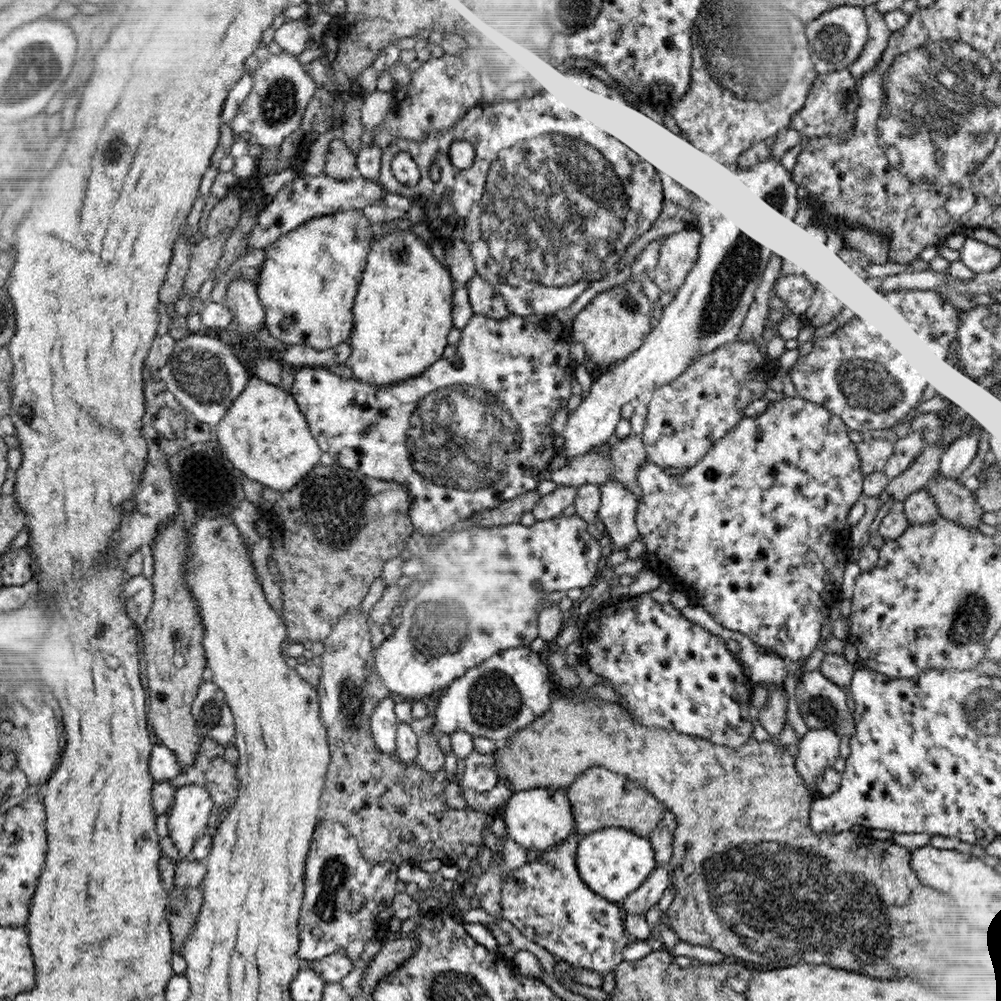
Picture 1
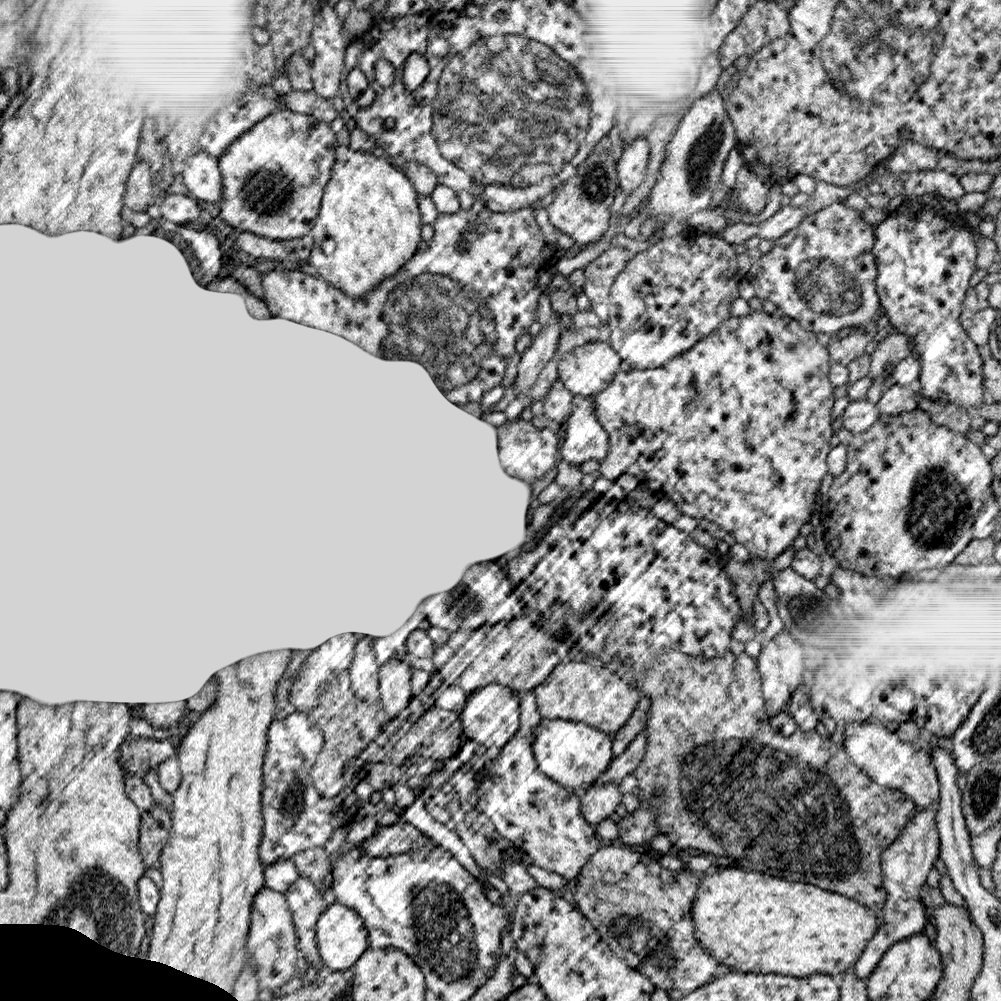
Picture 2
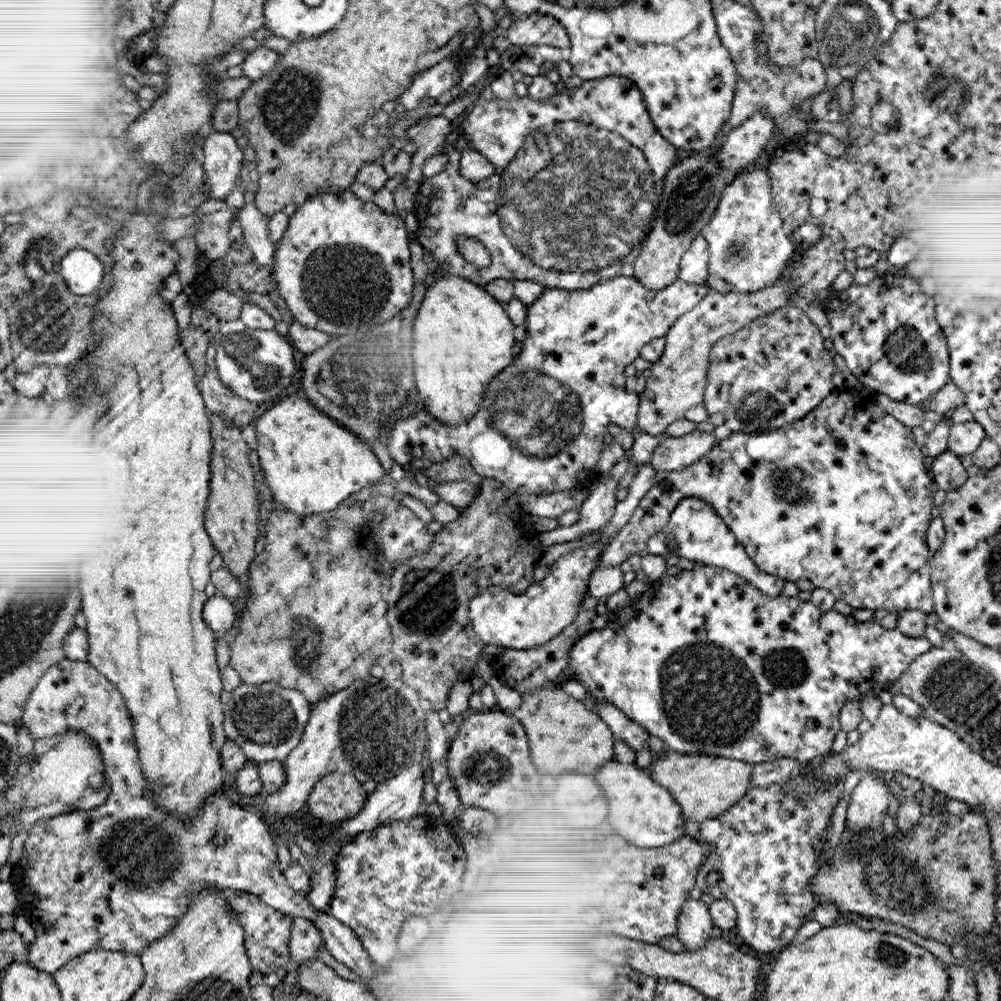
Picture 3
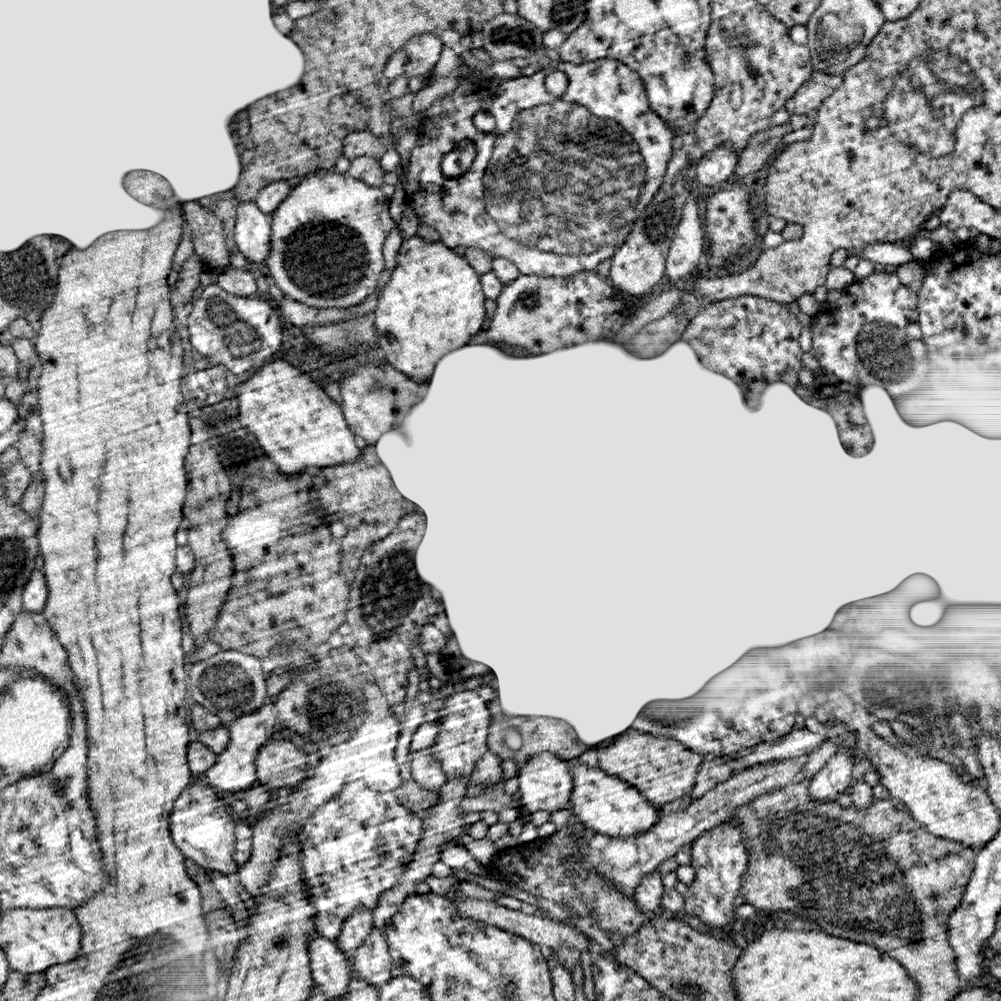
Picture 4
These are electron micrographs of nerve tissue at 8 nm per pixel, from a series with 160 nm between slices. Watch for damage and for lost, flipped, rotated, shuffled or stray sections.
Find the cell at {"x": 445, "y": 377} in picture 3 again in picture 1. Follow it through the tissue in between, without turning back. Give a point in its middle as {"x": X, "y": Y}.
{"x": 403, "y": 309}

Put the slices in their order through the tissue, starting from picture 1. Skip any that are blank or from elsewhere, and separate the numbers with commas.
1, 2, 4, 3

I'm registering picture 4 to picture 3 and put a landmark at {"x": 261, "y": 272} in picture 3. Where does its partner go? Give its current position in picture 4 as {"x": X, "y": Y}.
{"x": 243, "y": 242}

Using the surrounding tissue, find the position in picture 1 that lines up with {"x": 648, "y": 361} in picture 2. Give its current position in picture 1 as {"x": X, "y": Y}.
{"x": 682, "y": 466}

